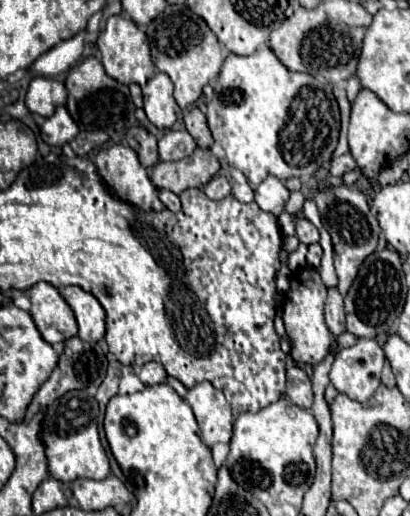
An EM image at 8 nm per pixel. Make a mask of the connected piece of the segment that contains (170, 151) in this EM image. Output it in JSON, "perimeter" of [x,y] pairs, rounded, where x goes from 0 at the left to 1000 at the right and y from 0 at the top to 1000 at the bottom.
{"perimeter":[[[412,254],[388,269],[388,300],[398,312],[432,312],[471,300],[480,277],[456,254]]]}

